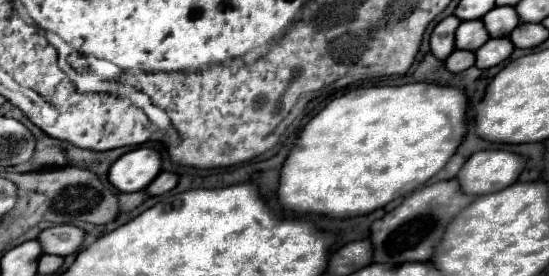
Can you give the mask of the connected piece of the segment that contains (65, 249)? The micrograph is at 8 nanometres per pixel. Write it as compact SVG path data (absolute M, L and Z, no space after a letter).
M56 225L52 229L42 231L38 241L42 243L44 253L66 257L80 249L80 245L84 241L84 229L80 229L76 225Z

